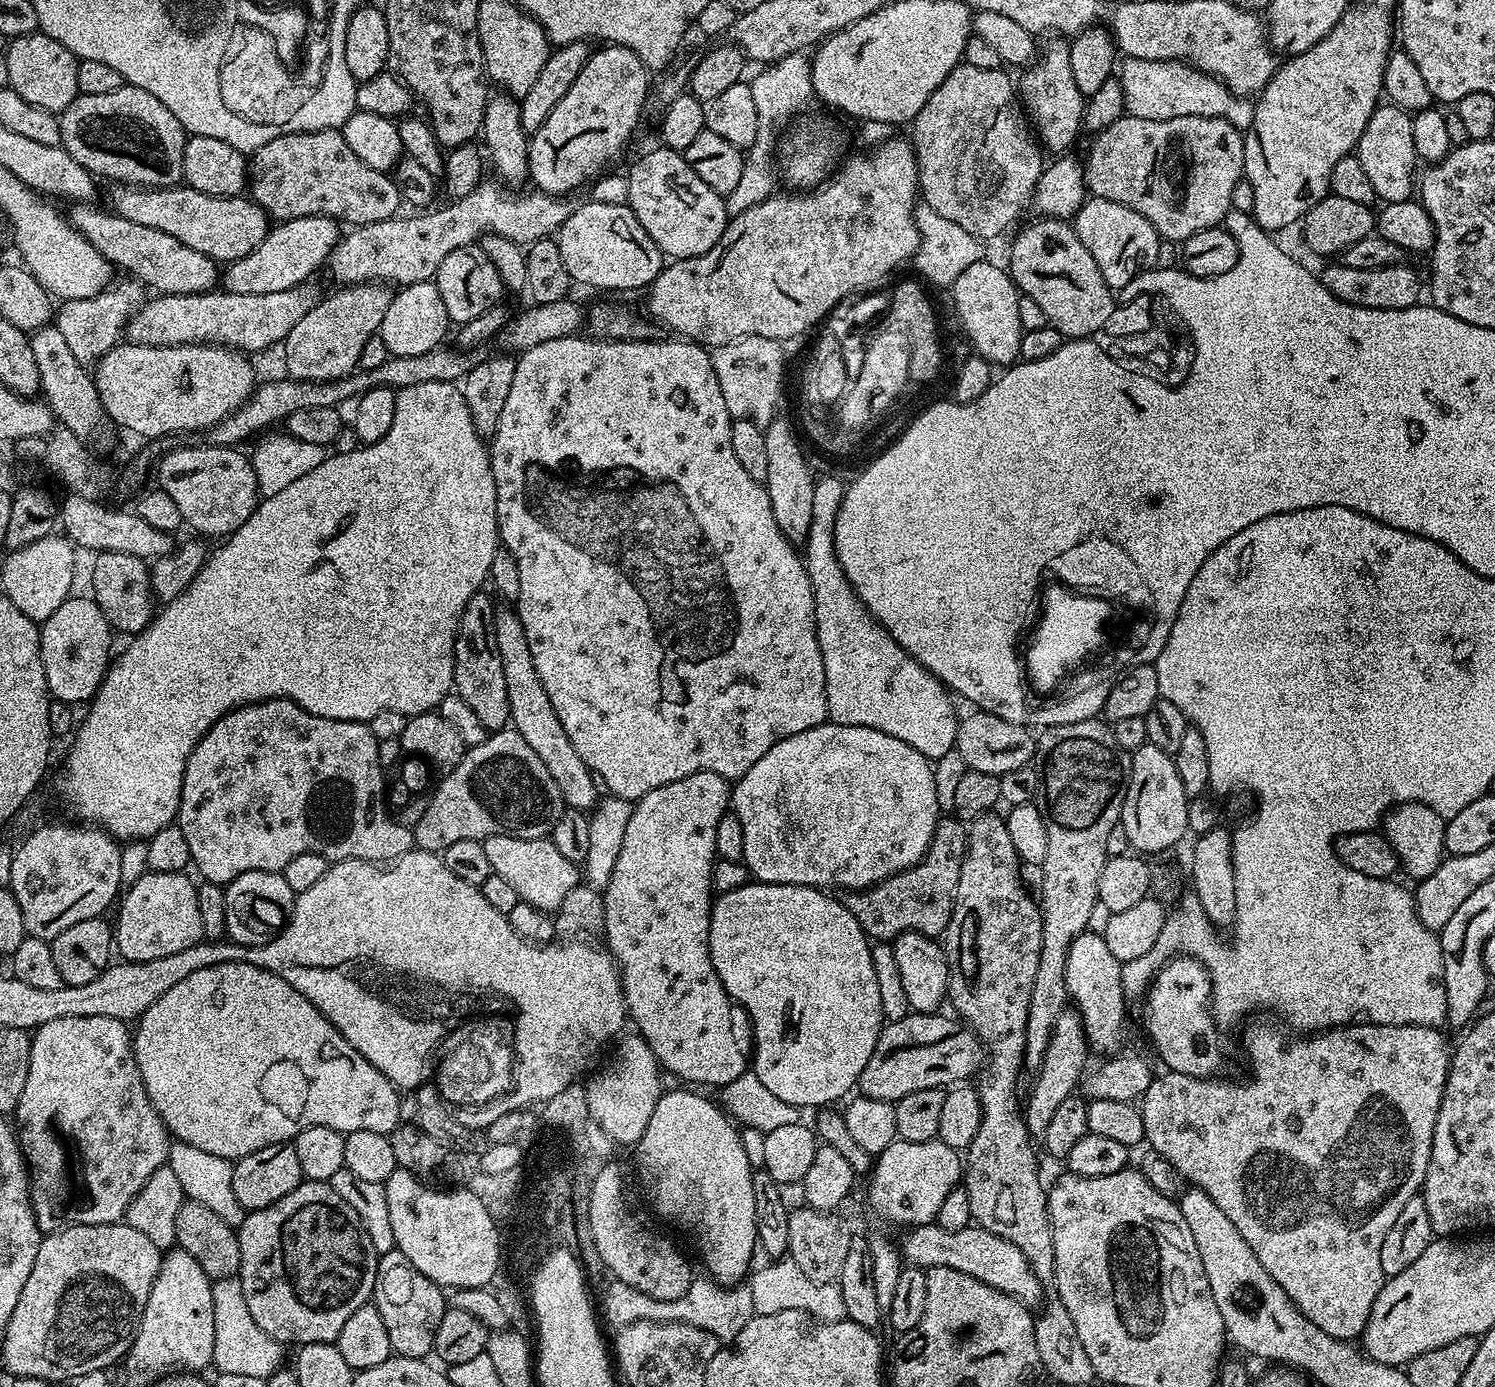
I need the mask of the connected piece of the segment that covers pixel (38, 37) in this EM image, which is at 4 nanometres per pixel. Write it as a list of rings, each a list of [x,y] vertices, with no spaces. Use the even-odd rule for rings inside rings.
[[[39,30],[15,37],[9,44],[12,45],[3,53],[10,69],[8,87],[26,98],[30,106],[42,106],[42,110],[57,114],[66,111],[78,95],[78,61],[75,54],[66,50],[62,42],[54,42],[54,38]]]

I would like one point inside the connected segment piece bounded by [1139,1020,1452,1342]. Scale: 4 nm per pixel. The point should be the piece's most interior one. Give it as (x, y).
(1312, 1158)

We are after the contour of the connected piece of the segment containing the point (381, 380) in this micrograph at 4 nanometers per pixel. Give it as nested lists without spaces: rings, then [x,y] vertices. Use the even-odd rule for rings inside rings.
[[[441,346],[430,350],[426,354],[413,356],[392,356],[382,366],[374,366],[374,370],[365,372],[357,370],[350,376],[343,376],[340,380],[327,380],[321,384],[311,384],[309,380],[299,382],[291,378],[272,380],[269,384],[261,383],[253,389],[247,403],[237,411],[228,415],[221,423],[209,429],[209,440],[215,447],[237,447],[239,443],[248,439],[254,432],[268,428],[271,424],[287,421],[294,410],[313,408],[314,406],[330,406],[335,408],[343,405],[343,400],[359,398],[371,388],[386,387],[393,390],[418,386],[418,382],[449,382],[459,381],[475,364],[479,364],[482,356],[476,350],[457,350],[455,347]]]

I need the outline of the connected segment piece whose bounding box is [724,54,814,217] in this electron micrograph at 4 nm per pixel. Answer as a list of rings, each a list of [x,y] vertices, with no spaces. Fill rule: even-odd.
[[[807,55],[787,56],[774,64],[761,67],[759,71],[760,73],[754,78],[751,77],[750,80],[754,106],[758,106],[758,138],[754,138],[754,146],[746,149],[742,175],[738,177],[738,186],[734,186],[734,190],[730,190],[724,196],[724,205],[729,217],[742,214],[742,210],[750,210],[750,206],[762,202],[767,196],[777,191],[778,168],[774,163],[774,157],[778,152],[776,139],[779,138],[780,131],[799,112],[806,111],[808,103],[813,103],[814,100],[812,66]]]

